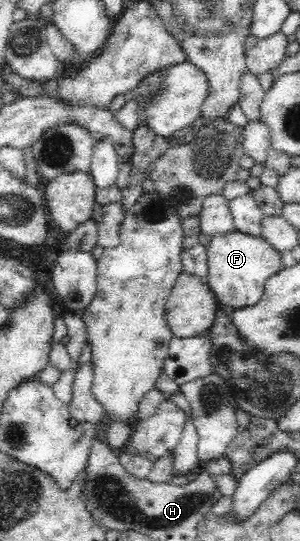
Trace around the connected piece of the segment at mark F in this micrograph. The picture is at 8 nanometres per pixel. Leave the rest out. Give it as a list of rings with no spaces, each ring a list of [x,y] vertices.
[[[233,231],[226,236],[213,237],[206,246],[208,285],[219,305],[233,309],[251,307],[261,300],[265,281],[283,268],[281,253],[275,251],[261,236]]]

